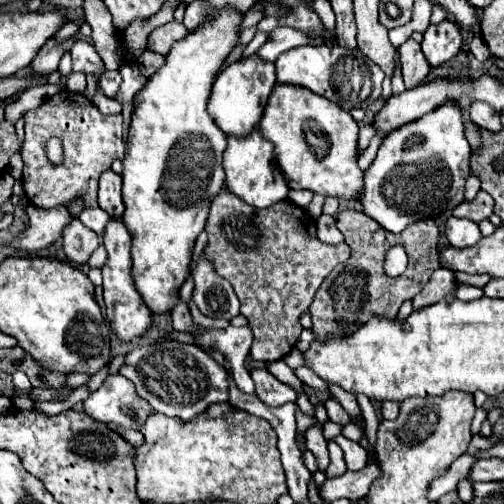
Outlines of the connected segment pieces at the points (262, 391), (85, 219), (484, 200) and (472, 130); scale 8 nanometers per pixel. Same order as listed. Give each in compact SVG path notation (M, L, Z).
M254 369L250 375L256 383L256 395L266 405L284 405L298 399L298 393L290 385L278 381L268 369Z
M84 209L80 215L78 215L78 219L88 227L88 229L92 229L98 237L102 237L104 235L104 227L106 227L106 223L110 221L110 215L104 211L104 209Z
M480 191L474 201L462 201L462 203L454 209L454 215L456 215L456 217L472 219L474 223L480 223L482 219L488 219L488 217L492 215L492 209L494 209L492 197L488 197L488 193L484 193L484 191Z
M466 121L466 139L474 151L480 149L480 133L472 121Z

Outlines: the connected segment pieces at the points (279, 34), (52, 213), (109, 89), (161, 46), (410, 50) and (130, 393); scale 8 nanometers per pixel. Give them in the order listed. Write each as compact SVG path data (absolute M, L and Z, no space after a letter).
M276 27L270 33L270 39L260 47L258 55L266 61L276 61L280 53L294 49L294 47L302 47L302 45L310 45L312 37L300 29L292 29L292 27Z
M28 205L26 213L30 217L30 227L24 233L20 233L12 241L12 245L28 253L34 253L38 249L52 245L56 239L62 237L64 225L72 221L72 215L66 207L54 207L54 209L44 211L40 207Z
M106 71L106 73L102 75L102 79L100 79L100 91L102 91L106 97L114 99L116 93L118 93L118 89L120 89L120 83L122 83L120 71Z
M170 21L170 23L158 27L158 29L154 29L150 33L150 37L148 37L148 49L156 51L160 55L166 55L168 49L172 47L172 43L182 39L182 37L186 37L186 35L188 35L188 29L182 23Z
M408 39L404 41L400 47L400 63L402 63L402 75L404 75L404 85L406 89L414 89L418 87L428 71L430 71L430 63L426 61L422 49L420 49L420 43L416 43L414 39Z
M118 373L108 375L102 387L84 401L84 411L100 423L116 423L132 429L140 429L152 413L150 405L136 395L132 381Z

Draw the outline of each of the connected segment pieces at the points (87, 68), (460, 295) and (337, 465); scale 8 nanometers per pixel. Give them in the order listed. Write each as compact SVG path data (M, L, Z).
M84 39L76 41L76 45L70 53L72 53L72 71L70 73L78 71L78 73L86 73L86 75L88 73L100 73L102 75L106 71L100 55L96 53L96 49L88 41L84 41Z
M470 285L456 289L456 299L460 299L460 301L474 301L474 299L480 299L482 295L484 295L482 289L476 289L476 287L470 287Z
M330 441L330 443L328 443L328 451L330 451L330 465L328 465L328 469L326 469L326 477L342 475L342 473L346 471L346 463L344 463L342 449L338 447L338 443Z

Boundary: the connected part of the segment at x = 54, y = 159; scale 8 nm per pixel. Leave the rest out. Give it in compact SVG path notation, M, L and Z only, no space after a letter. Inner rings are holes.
M56 137L48 139L48 143L46 143L46 157L48 157L48 161L50 161L52 165L60 165L60 163L62 163L64 151L62 151L60 139L56 139Z

